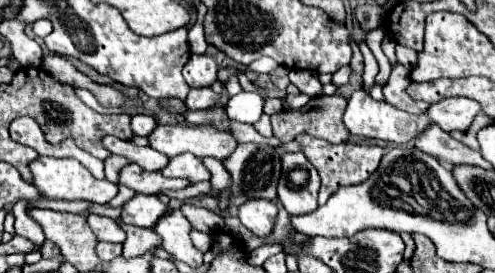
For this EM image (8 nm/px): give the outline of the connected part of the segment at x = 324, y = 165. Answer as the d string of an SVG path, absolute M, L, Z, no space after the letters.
M300 135L300 137L296 137L296 141L302 143L304 155L316 167L316 171L318 171L318 175L322 179L320 197L318 197L320 205L324 205L328 201L328 197L332 193L336 193L340 187L356 185L356 183L362 183L364 179L368 179L376 171L380 159L384 155L384 149L376 147L376 145L352 145L352 143L332 145L332 143L324 141L324 139L318 139L318 137L312 137L312 135Z

